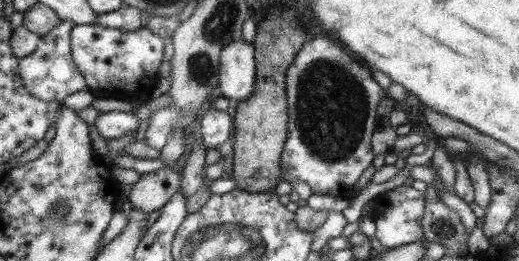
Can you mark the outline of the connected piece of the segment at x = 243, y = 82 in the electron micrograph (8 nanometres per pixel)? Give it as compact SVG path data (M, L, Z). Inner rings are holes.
M245 41L225 45L219 57L219 89L232 105L255 90L254 47Z

